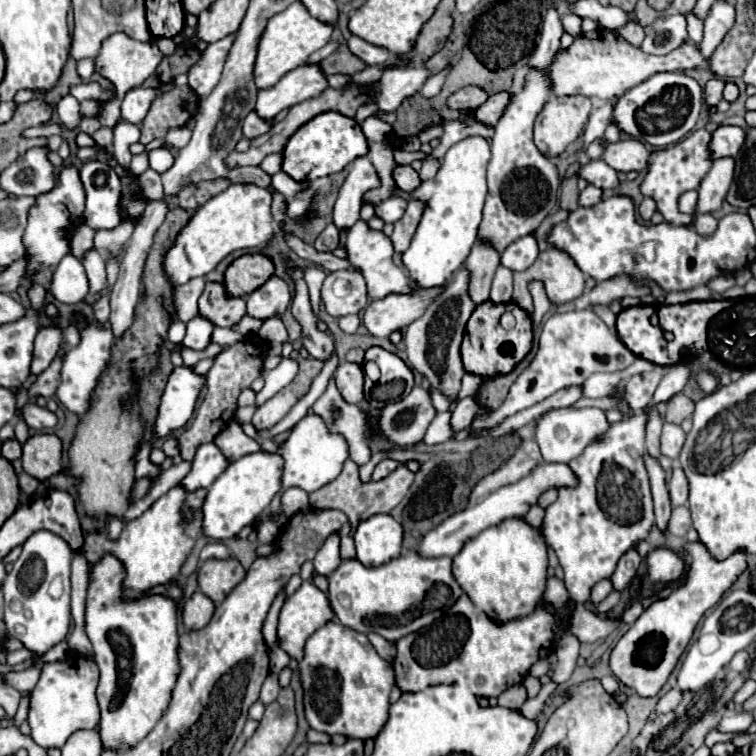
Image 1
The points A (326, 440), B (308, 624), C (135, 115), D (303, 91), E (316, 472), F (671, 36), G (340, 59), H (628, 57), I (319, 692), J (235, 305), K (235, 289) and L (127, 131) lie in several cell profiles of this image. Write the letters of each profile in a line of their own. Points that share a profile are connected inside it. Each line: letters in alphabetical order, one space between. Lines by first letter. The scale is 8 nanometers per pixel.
A E
B
C
D
F
G
H
I
J
K
L

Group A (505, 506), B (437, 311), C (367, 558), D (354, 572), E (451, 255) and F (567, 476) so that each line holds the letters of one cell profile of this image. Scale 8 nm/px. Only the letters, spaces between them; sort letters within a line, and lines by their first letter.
A F
B
C
D
E

